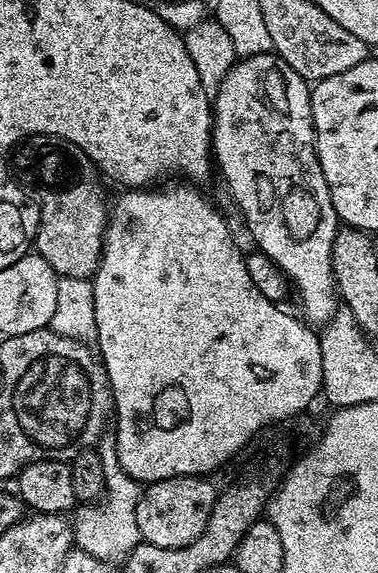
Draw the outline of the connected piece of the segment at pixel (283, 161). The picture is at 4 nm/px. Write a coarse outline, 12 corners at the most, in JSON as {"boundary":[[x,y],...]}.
{"boundary":[[273,51],[212,96],[212,156],[311,326],[340,221],[311,85]]}

